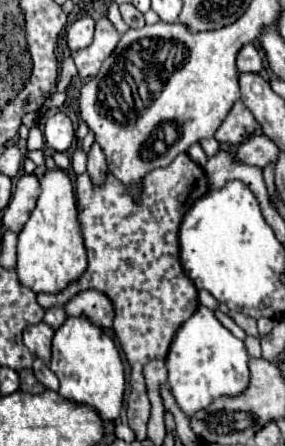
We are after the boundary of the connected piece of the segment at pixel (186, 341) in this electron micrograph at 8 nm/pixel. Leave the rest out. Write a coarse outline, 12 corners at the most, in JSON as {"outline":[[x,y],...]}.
{"outline":[[200,306],[166,368],[192,418],[250,382],[248,352]]}

